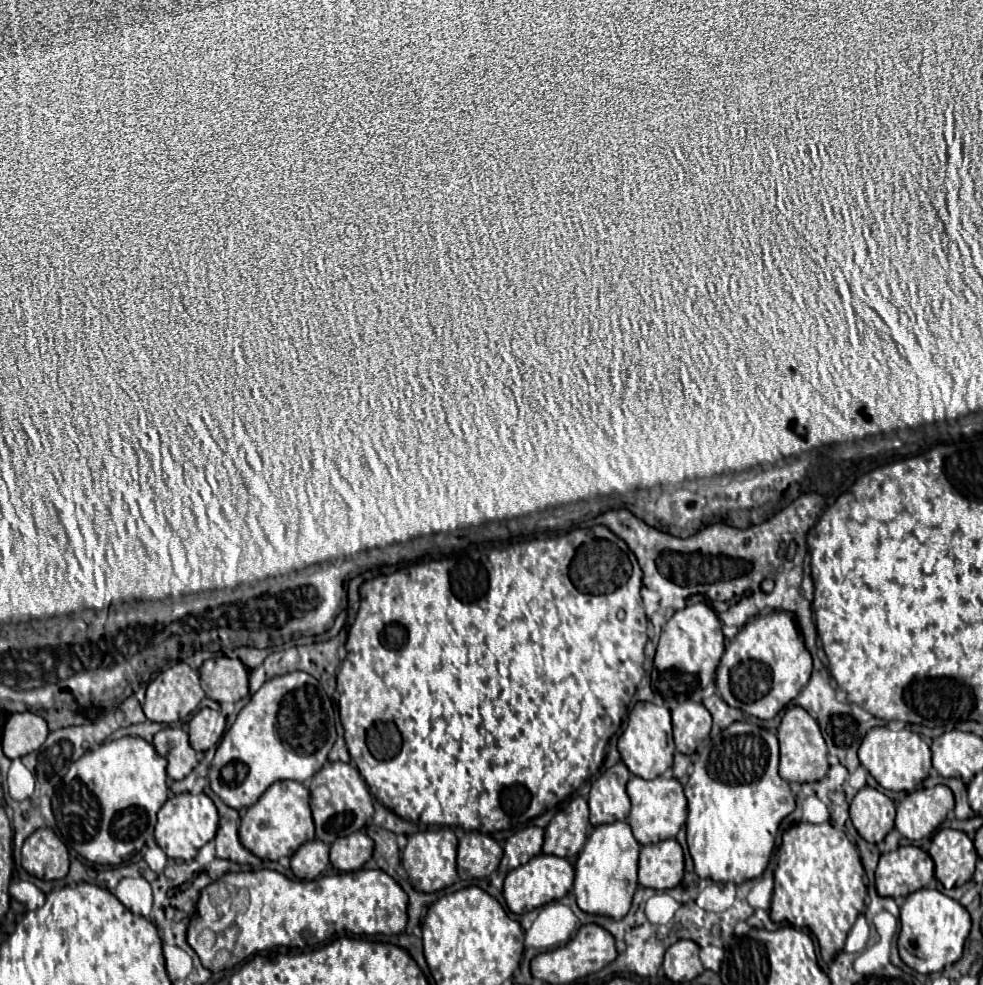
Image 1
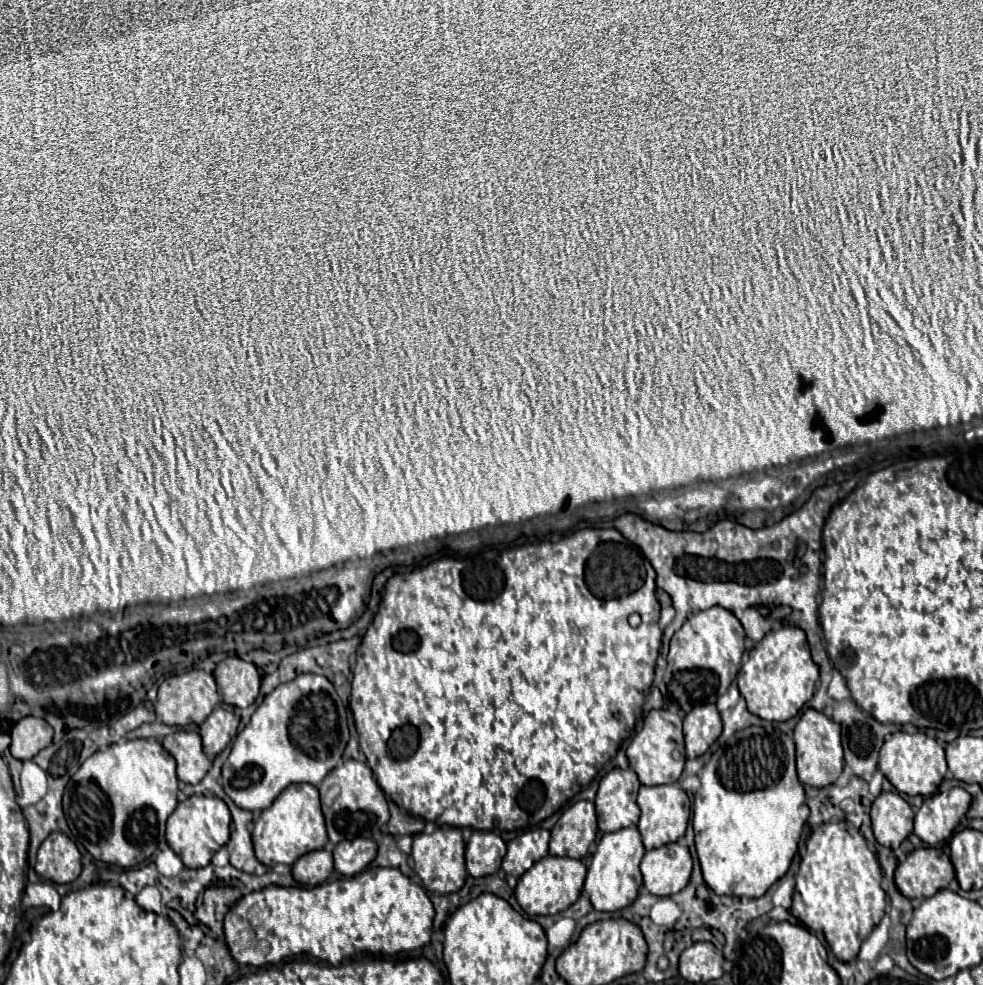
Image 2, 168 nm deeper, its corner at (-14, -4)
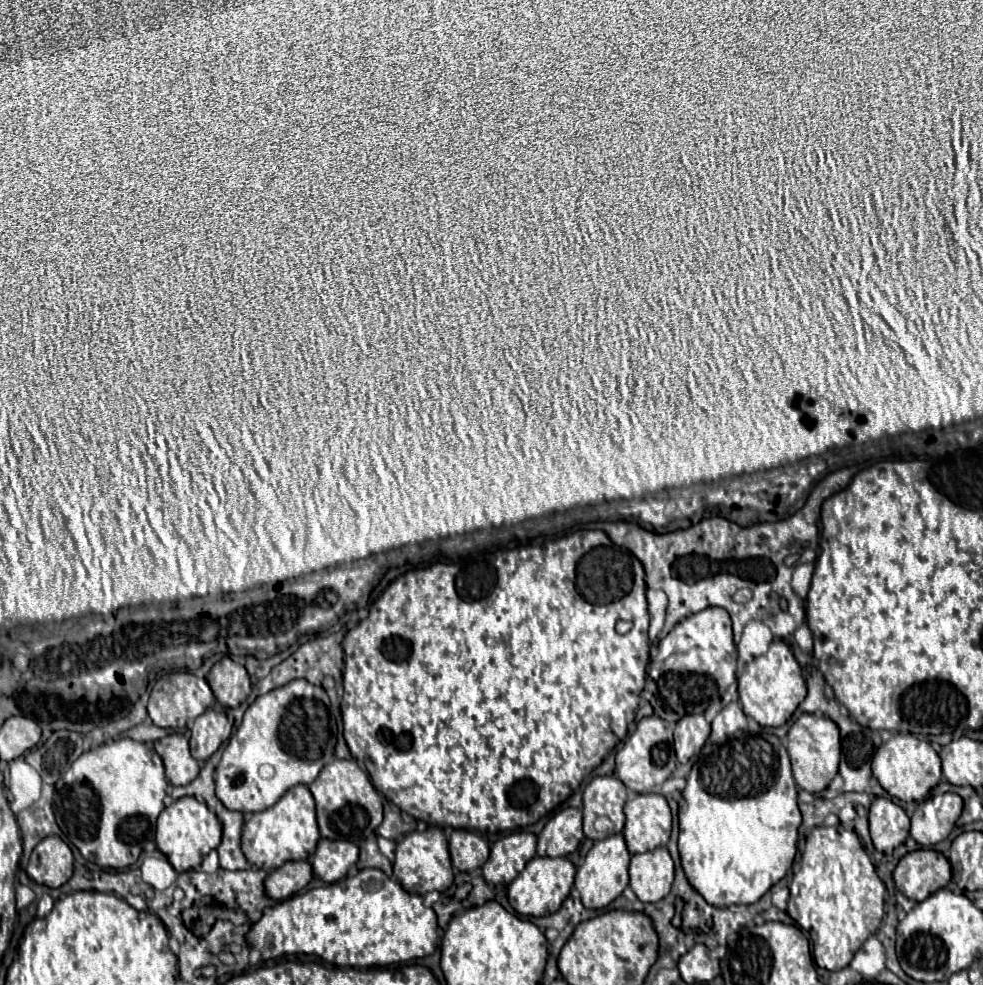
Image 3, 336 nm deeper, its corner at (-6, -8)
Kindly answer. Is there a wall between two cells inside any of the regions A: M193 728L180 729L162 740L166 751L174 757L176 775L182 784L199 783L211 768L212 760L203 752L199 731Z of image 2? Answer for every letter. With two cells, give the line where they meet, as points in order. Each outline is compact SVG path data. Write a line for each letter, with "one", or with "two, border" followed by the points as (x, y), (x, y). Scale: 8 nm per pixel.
A: one

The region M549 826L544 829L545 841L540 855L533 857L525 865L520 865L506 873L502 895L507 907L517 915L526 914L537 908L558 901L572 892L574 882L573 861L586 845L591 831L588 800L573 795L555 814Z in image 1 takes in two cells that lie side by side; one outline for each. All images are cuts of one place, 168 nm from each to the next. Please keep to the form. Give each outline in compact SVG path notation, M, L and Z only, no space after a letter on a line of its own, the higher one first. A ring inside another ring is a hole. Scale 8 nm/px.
M573 795L544 829L542 852L575 861L591 831L588 800Z
M541 852L540 855L533 857L525 865L520 865L506 873L504 879L505 883L501 891L507 907L517 915L526 914L528 911L558 901L558 899L562 899L572 892L574 882L573 861Z

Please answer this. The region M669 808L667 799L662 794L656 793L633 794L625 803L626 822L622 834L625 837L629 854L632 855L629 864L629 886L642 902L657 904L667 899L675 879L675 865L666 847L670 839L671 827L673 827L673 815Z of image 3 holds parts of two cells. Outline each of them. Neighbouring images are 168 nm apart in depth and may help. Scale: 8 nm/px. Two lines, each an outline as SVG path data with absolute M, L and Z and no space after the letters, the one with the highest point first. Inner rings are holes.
M633 794L625 803L625 827L622 834L625 837L630 855L646 854L656 847L667 846L673 827L673 815L669 803L662 794Z
M666 846L646 854L632 855L629 886L639 901L655 903L667 899L675 879L675 865Z

